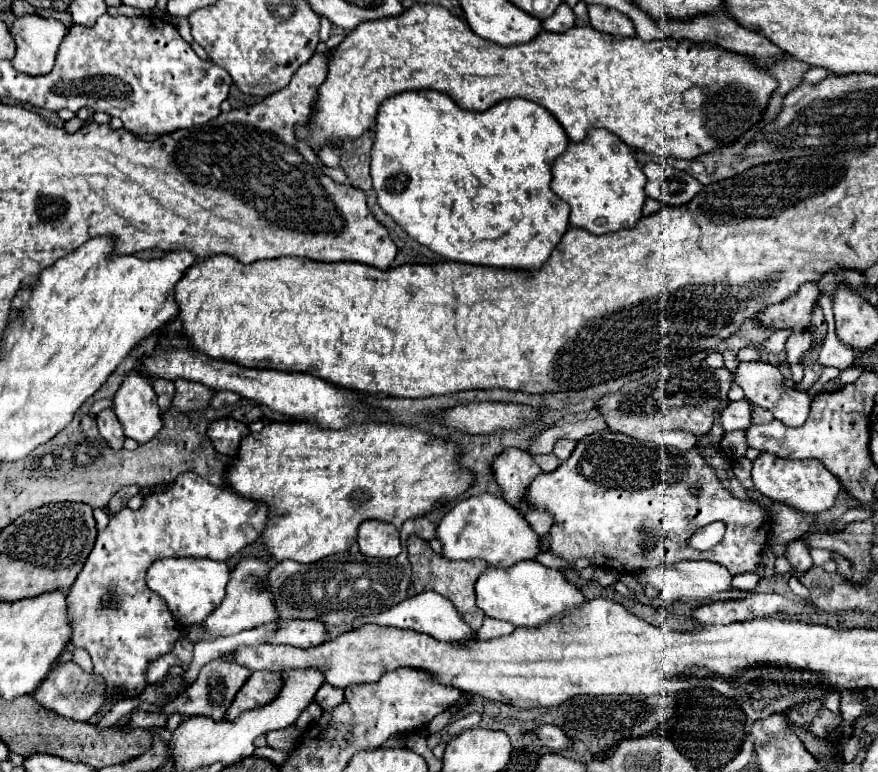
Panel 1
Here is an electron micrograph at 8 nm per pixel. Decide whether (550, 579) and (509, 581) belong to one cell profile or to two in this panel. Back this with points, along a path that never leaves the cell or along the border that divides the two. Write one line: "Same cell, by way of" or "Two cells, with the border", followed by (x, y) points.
Same cell, by way of (530, 576)

